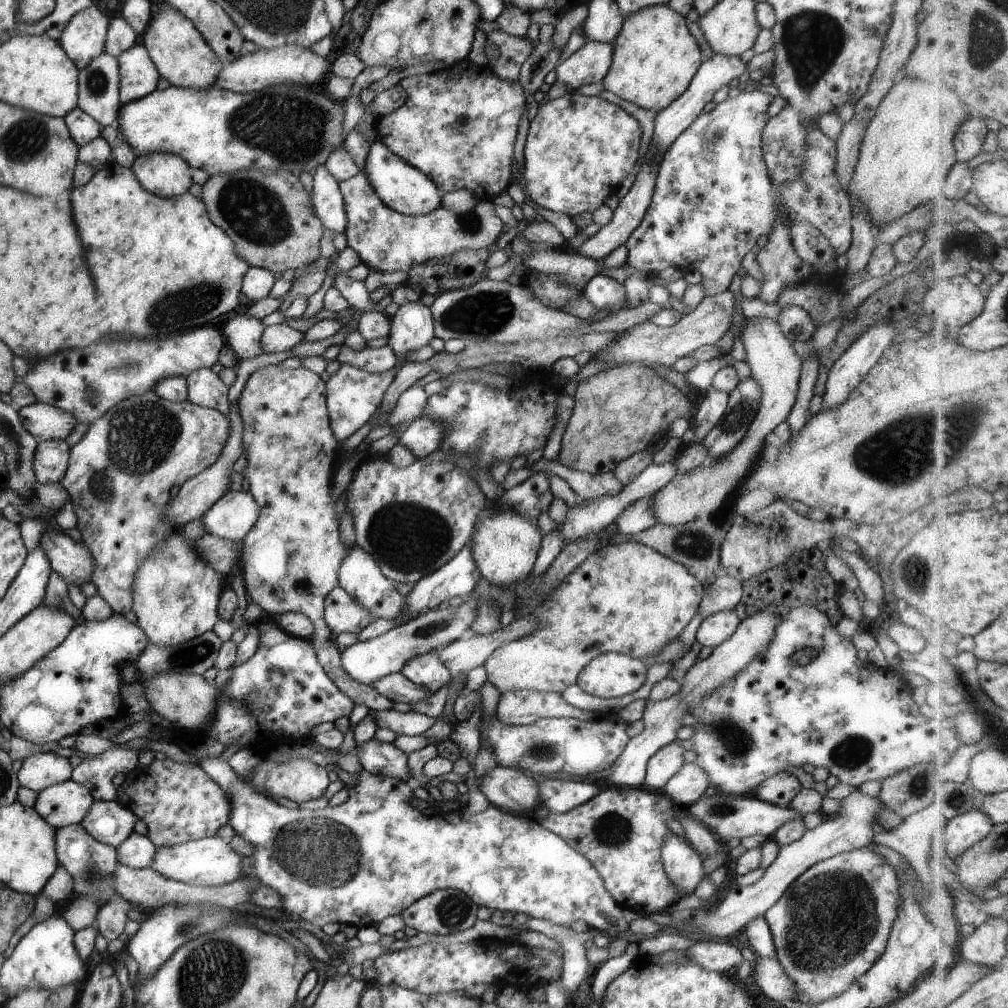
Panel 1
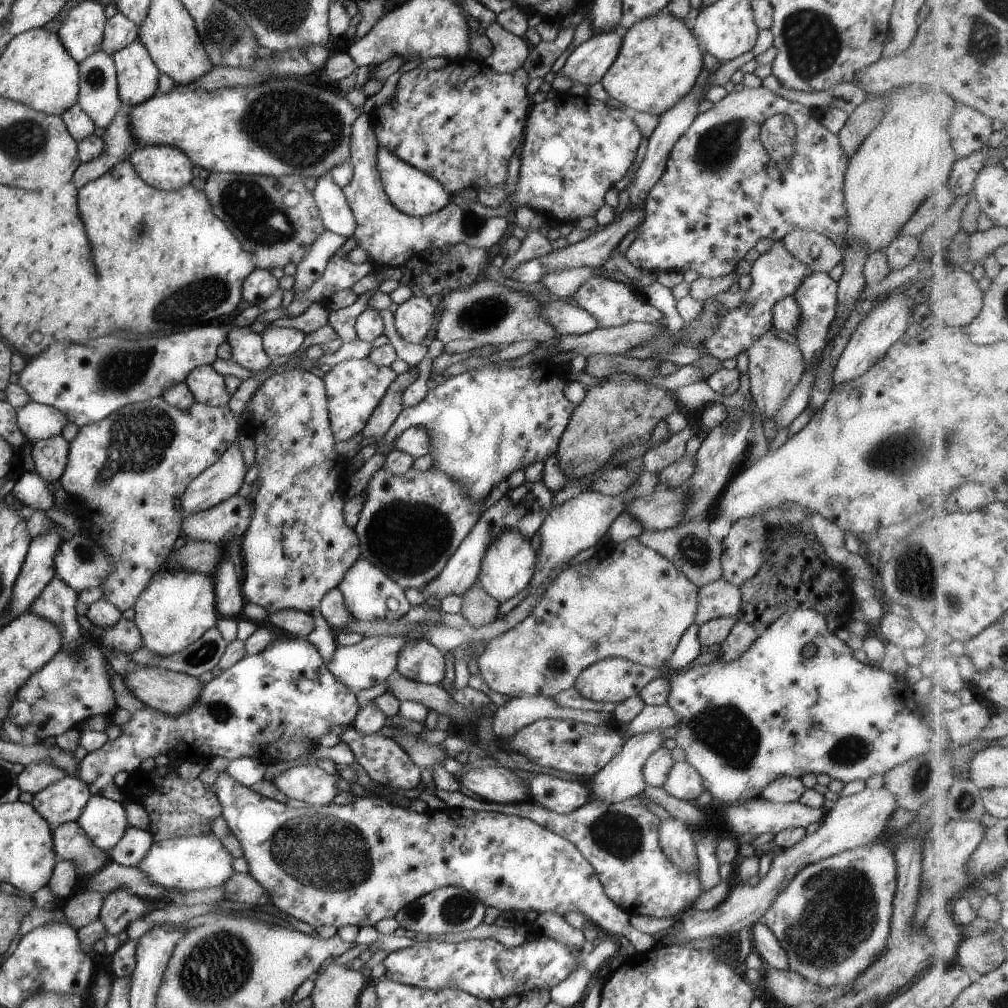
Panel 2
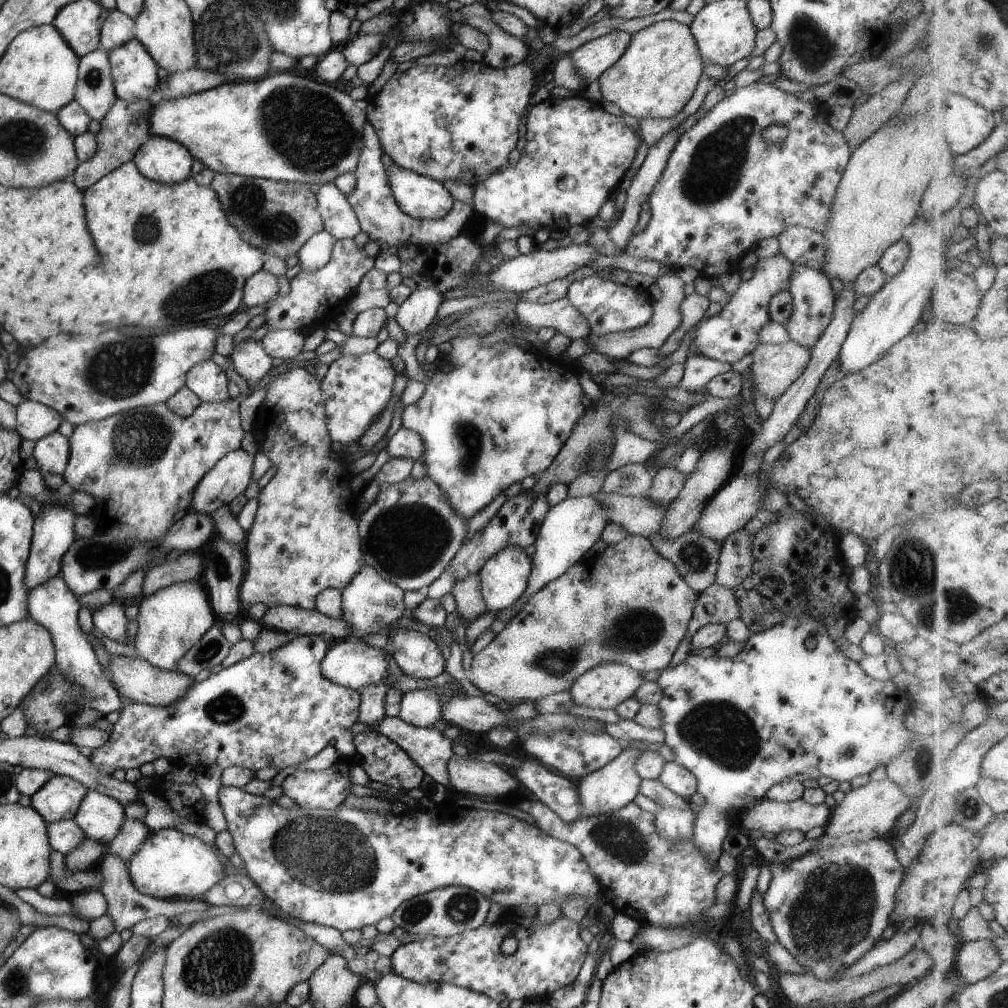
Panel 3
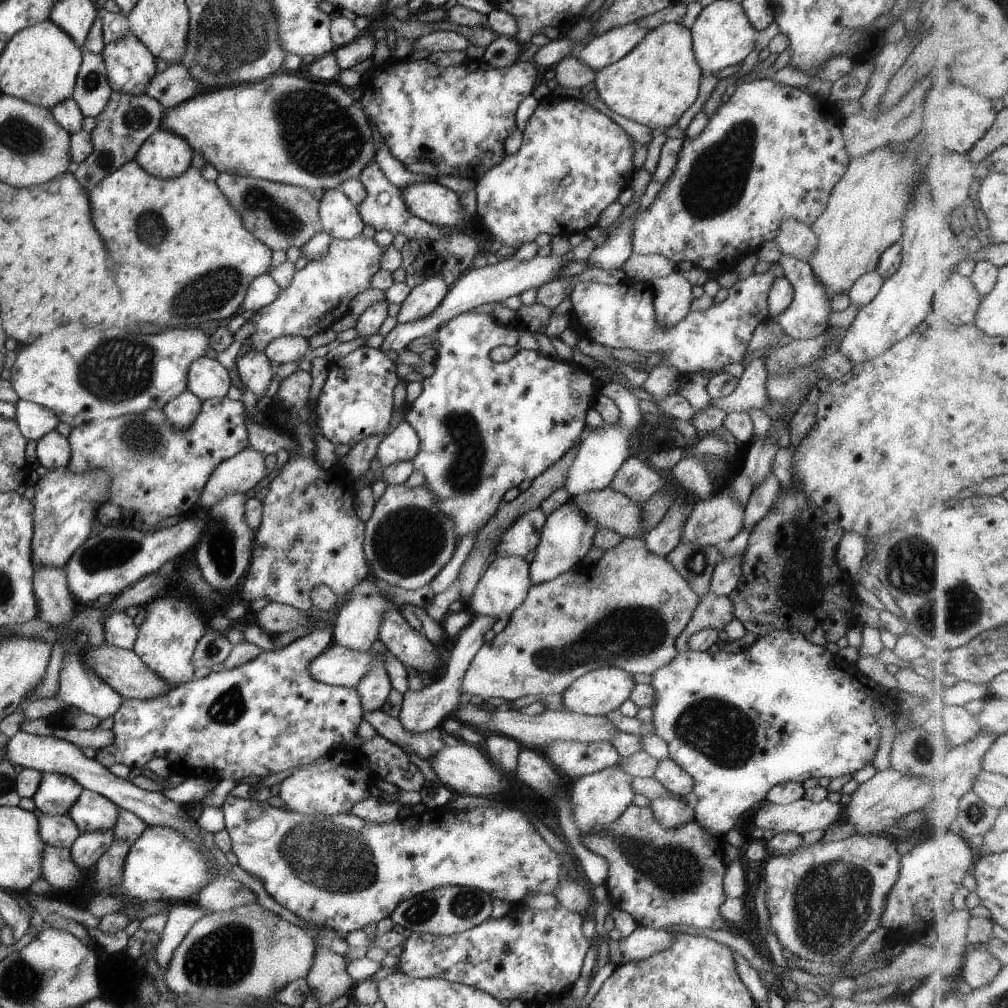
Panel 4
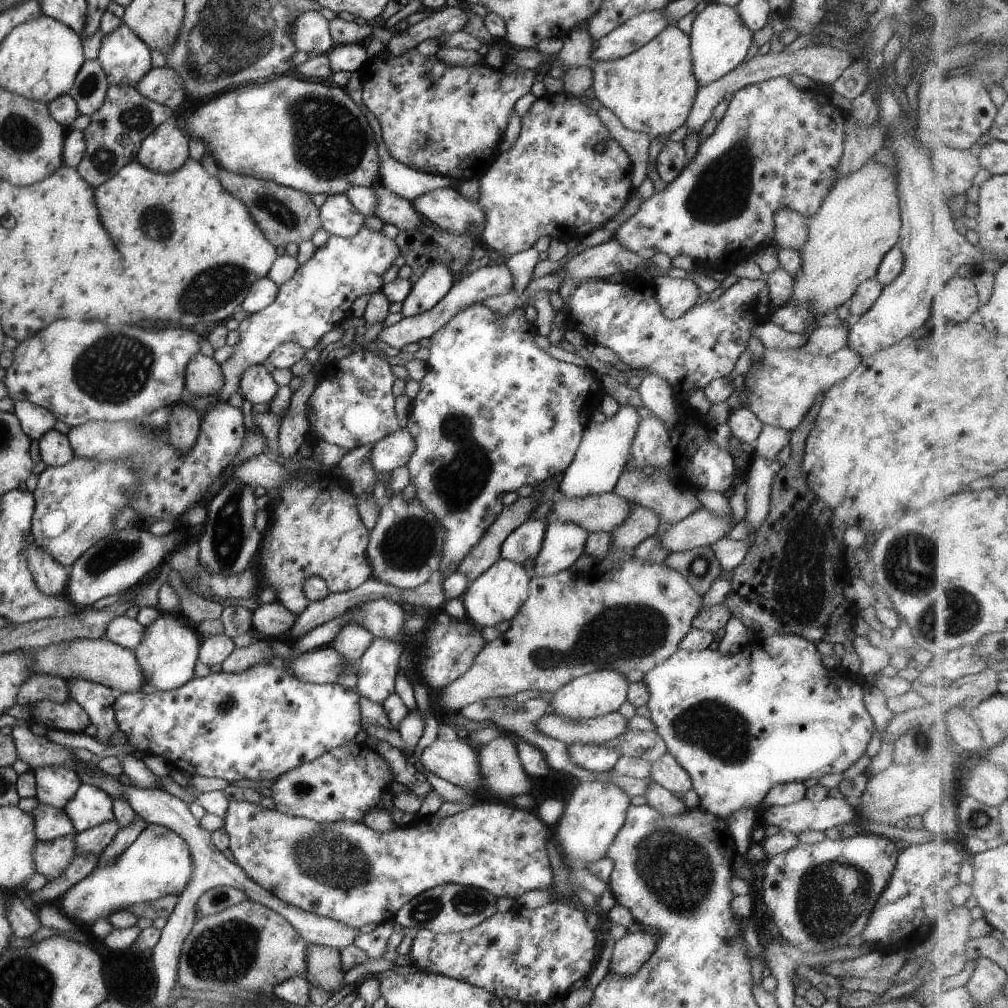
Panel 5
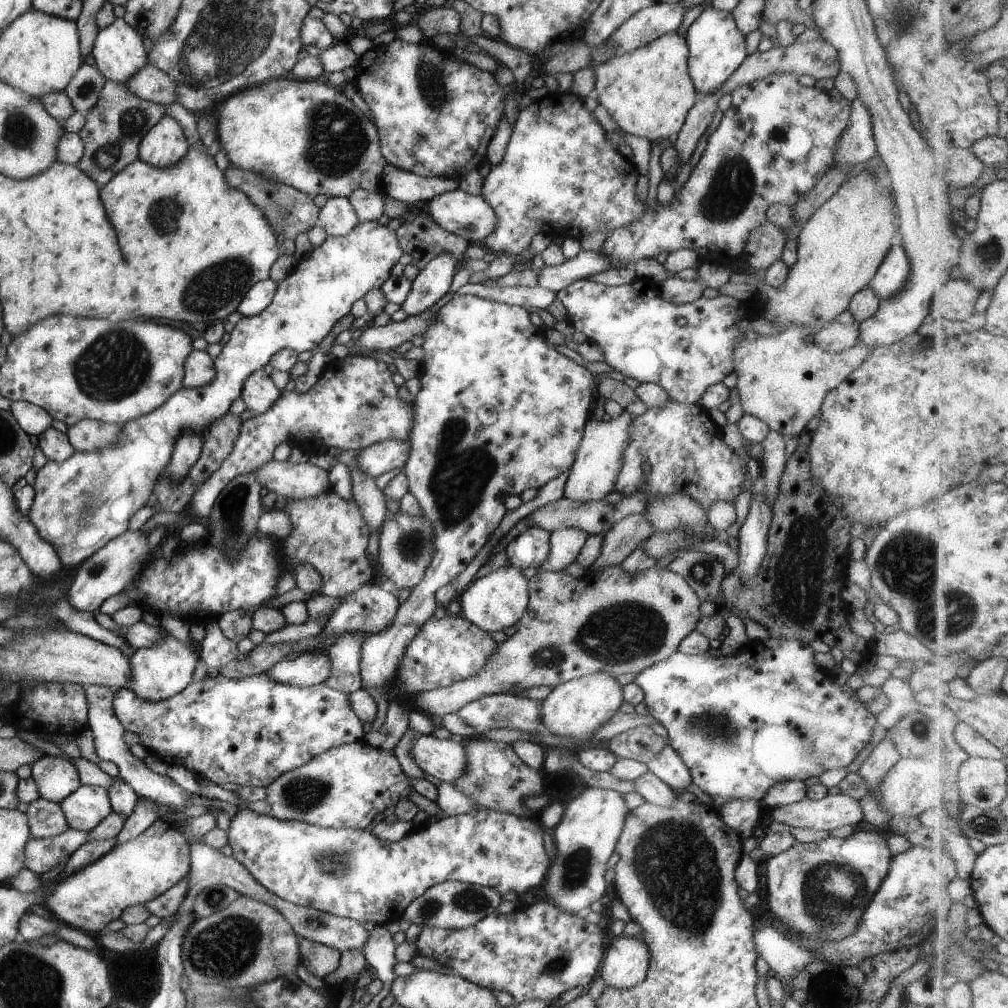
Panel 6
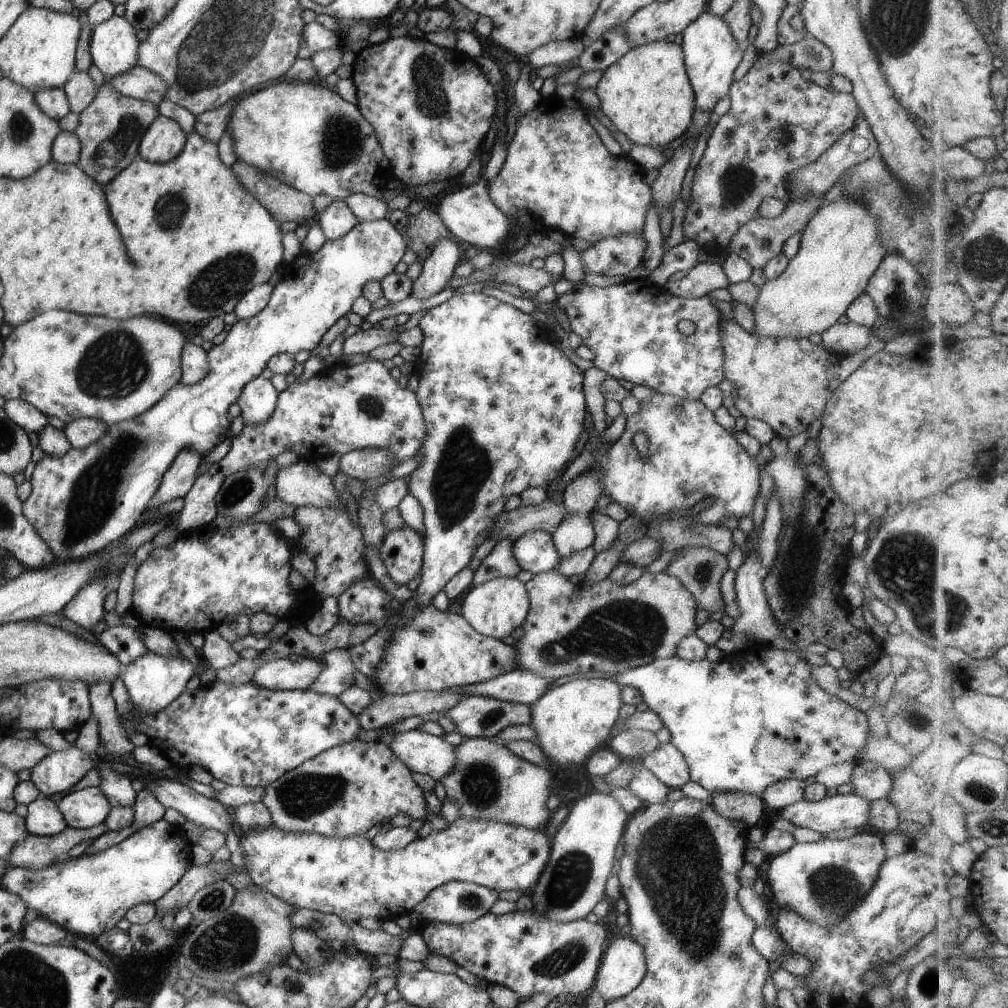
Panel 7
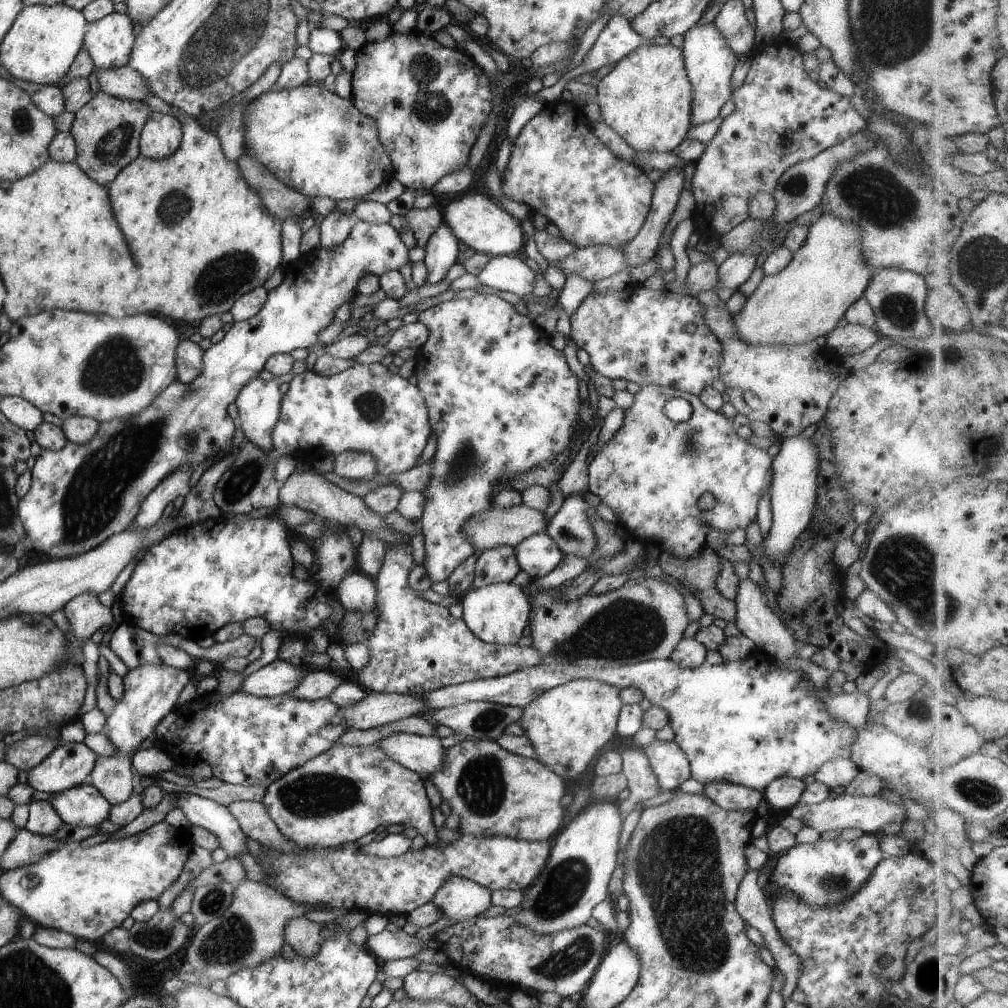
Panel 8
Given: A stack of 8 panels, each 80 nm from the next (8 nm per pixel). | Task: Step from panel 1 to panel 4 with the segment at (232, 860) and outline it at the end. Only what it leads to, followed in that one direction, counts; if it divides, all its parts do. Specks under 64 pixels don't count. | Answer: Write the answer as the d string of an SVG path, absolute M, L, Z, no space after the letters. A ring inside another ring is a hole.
M146 825L139 838L132 842L122 862L122 877L118 879L118 896L137 901L163 901L167 904L192 901L204 886L206 860L192 840L185 838L177 829L165 826Z

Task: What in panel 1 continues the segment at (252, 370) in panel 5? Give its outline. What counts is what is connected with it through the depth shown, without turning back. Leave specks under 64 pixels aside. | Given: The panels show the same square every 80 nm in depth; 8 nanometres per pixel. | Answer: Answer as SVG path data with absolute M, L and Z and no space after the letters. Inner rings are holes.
M237 314L229 319L221 328L225 344L236 354L240 361L253 358L262 352L260 336L264 326L257 317Z

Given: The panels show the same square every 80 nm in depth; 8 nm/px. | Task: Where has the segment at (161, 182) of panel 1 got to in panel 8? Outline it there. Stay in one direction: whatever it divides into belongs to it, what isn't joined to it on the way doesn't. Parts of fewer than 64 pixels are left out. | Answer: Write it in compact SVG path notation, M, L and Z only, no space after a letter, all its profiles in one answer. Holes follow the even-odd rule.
M151 111L138 140L138 154L147 159L166 159L180 146L182 130L173 115Z

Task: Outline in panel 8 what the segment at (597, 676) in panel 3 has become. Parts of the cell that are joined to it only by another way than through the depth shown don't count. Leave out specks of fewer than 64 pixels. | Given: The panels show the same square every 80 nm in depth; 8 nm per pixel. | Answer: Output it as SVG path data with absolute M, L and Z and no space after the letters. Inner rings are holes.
M573 679L536 696L522 708L517 724L533 747L535 760L557 776L573 778L589 767L596 753L614 737L622 702L617 687L598 680Z

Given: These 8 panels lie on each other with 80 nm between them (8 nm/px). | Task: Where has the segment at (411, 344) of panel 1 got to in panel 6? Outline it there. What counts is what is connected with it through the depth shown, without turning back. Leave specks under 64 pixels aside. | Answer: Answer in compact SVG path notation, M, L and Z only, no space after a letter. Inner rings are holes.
M450 253L437 255L410 282L409 292L400 309L407 315L416 315L435 304L450 290L451 279L459 267Z

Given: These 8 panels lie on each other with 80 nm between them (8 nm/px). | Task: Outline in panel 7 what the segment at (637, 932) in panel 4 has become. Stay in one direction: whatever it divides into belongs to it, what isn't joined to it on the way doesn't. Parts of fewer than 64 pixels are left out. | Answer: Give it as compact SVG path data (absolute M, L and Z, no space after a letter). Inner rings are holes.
M629 936L617 938L603 952L592 987L605 1002L633 990L646 971L641 946Z

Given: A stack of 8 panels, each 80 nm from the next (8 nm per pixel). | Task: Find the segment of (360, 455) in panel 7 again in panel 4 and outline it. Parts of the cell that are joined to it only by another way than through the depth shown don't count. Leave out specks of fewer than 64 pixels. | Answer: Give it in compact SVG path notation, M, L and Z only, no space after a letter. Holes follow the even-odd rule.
M401 420L378 444L375 456L383 467L399 461L410 461L417 454L418 446L415 430Z

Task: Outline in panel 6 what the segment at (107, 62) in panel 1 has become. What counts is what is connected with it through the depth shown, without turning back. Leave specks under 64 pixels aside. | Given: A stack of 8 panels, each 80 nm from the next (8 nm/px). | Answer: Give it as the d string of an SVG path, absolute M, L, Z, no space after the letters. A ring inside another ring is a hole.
M82 62L63 91L69 97L74 110L84 115L95 106L100 88L106 82L95 65Z

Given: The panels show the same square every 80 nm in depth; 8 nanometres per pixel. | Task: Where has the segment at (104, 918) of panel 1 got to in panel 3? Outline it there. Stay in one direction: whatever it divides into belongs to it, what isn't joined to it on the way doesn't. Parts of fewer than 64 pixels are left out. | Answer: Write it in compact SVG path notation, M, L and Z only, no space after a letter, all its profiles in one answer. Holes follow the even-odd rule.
M105 851L105 854L97 862L96 867L101 871L103 880L101 886L97 889L104 897L107 903L105 915L113 923L113 931L121 932L125 928L132 927L140 920L151 918L157 915L164 916L166 919L177 915L178 913L202 912L215 905L209 904L203 900L195 899L156 899L147 895L142 895L130 881L126 864L115 855Z

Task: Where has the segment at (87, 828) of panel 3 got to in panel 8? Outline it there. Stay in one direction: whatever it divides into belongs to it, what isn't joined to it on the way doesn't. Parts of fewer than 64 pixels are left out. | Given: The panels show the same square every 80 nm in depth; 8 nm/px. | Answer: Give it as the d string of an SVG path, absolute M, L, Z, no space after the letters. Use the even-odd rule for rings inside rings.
M77 785L51 795L49 802L63 823L93 827L107 819L110 804L93 785Z

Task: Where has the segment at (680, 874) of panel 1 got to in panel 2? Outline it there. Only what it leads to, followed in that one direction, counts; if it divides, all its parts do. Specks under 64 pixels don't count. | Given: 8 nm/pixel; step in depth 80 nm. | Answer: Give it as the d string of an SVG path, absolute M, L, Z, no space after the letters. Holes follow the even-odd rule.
M675 817L662 820L658 829L658 843L666 857L681 871L691 873L698 864L694 836Z

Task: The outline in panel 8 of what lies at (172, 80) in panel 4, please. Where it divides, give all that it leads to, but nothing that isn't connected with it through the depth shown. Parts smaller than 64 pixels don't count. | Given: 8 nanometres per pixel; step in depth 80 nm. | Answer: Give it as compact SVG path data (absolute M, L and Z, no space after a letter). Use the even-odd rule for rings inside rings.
M127 65L112 69L94 68L92 72L95 72L95 76L97 76L99 89L109 96L141 101L149 95L153 95L144 78Z

